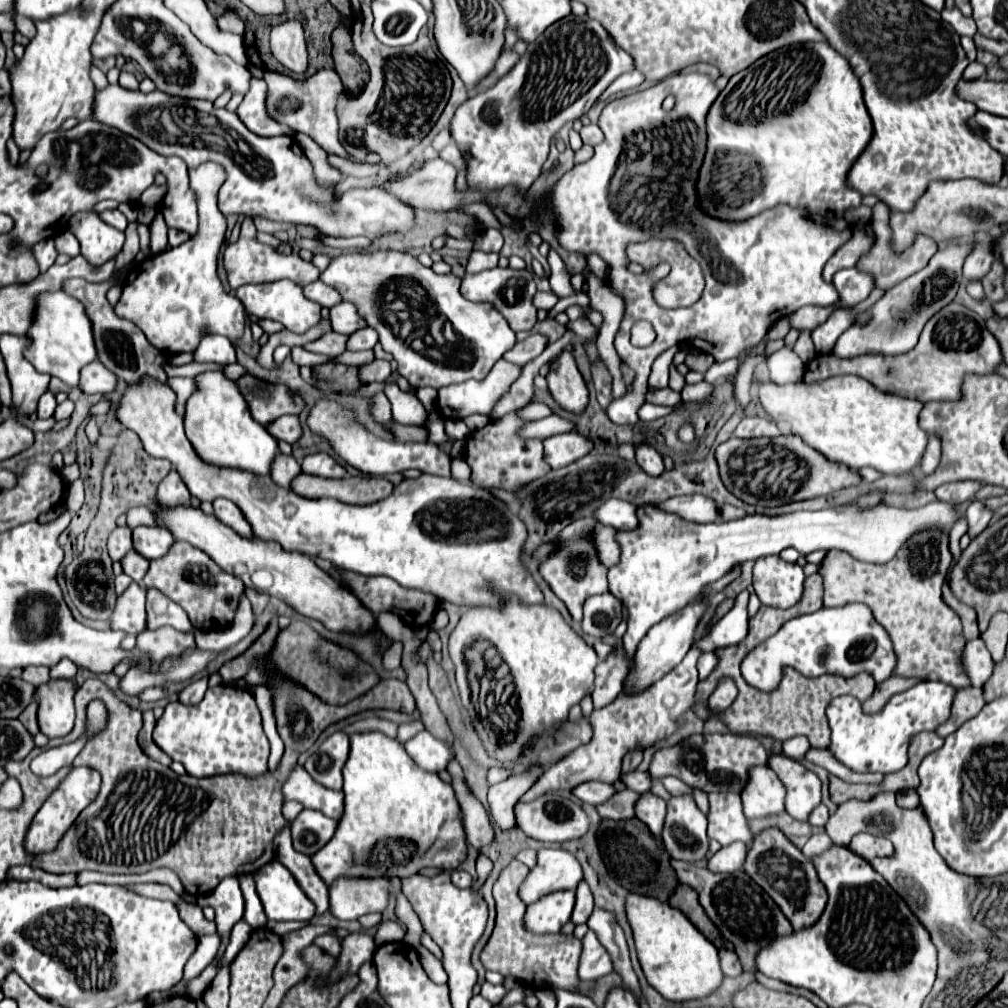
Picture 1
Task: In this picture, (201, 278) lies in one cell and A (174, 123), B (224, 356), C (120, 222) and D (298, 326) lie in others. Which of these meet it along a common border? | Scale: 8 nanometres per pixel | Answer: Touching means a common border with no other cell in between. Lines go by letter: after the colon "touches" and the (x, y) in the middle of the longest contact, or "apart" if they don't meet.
A: touches (222, 182)
B: touches (214, 333)
C: apart
D: touches (241, 302)

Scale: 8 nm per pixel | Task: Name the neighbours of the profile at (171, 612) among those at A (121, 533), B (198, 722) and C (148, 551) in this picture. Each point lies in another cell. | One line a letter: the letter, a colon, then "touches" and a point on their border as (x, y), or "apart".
A: apart
B: apart
C: apart

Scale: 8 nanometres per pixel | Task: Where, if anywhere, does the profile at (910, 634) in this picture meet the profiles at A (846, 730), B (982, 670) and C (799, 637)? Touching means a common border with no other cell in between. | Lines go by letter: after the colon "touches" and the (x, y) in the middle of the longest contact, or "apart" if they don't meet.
A: touches (938, 681)
B: touches (963, 665)
C: touches (875, 620)

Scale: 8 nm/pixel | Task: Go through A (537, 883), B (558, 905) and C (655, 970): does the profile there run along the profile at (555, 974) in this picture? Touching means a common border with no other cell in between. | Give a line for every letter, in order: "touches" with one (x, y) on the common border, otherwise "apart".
A: touches (519, 887)
B: touches (529, 929)
C: apart

